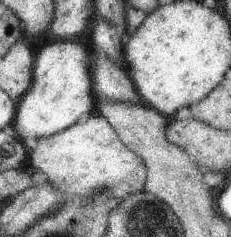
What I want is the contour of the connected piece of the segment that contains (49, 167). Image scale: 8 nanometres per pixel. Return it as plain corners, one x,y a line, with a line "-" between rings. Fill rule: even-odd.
98,113
79,120
64,131
36,139
28,152
28,163
36,169
38,177
46,179
64,195
88,197
104,191
121,200
144,191
147,179
145,163
120,141
108,120

